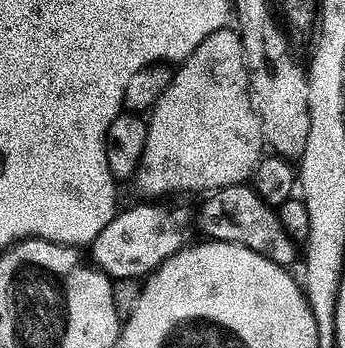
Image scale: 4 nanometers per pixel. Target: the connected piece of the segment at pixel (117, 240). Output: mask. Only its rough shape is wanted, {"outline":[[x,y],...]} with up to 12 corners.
{"outline":[[117,212],[90,246],[113,282],[147,279],[193,244],[194,213]]}

